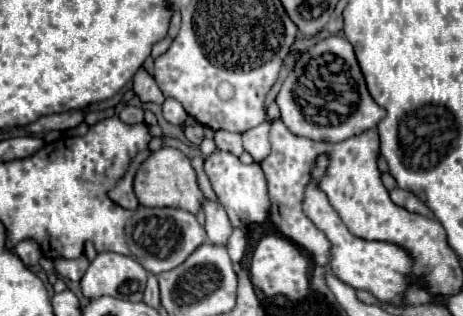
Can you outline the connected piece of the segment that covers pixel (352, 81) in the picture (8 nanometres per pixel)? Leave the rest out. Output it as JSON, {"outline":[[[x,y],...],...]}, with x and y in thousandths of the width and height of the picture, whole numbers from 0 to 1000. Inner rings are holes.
{"outline":[[[734,111],[704,123],[683,136],[644,193],[639,218],[609,263],[596,326],[605,339],[605,377],[635,427],[730,453],[808,408],[829,370],[829,345],[799,307],[760,142]]]}

